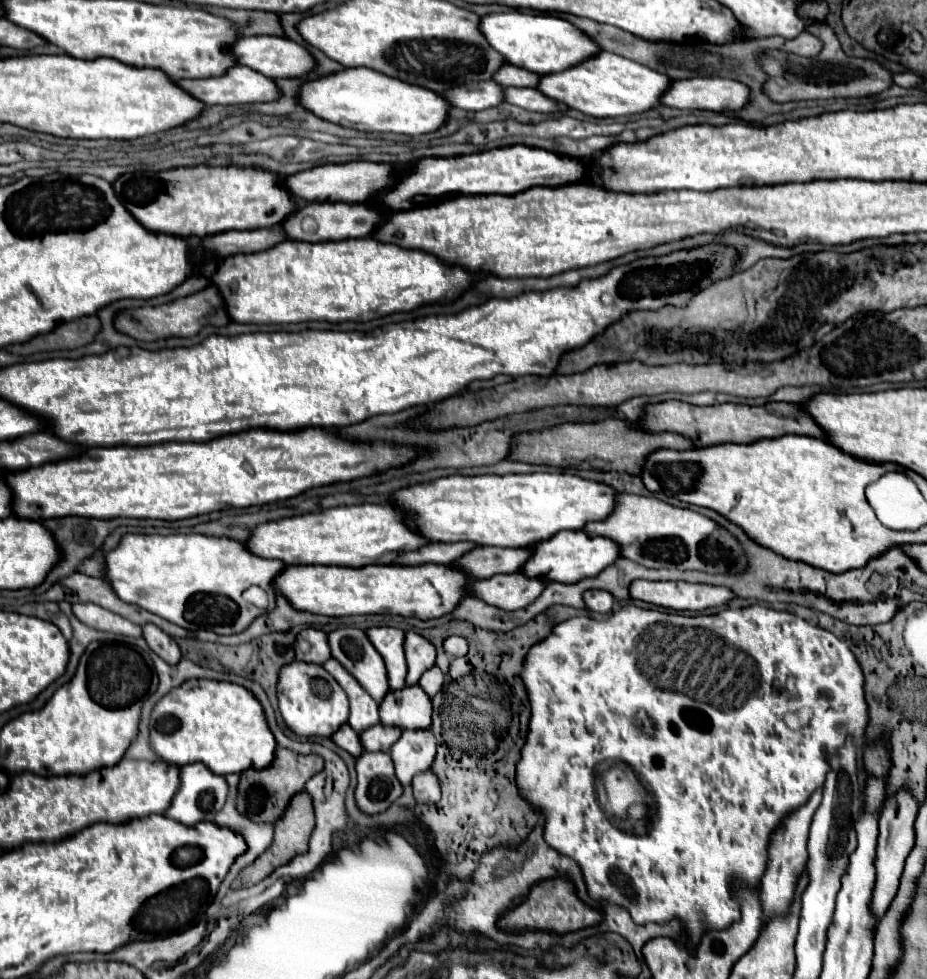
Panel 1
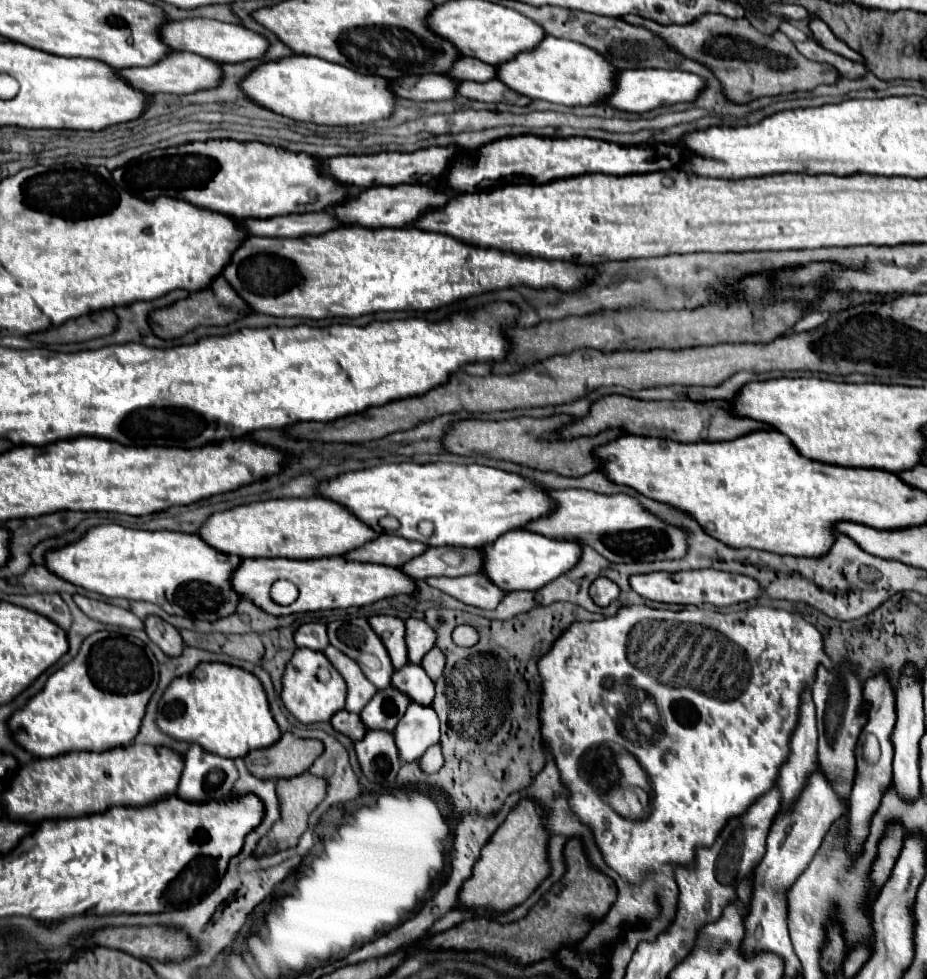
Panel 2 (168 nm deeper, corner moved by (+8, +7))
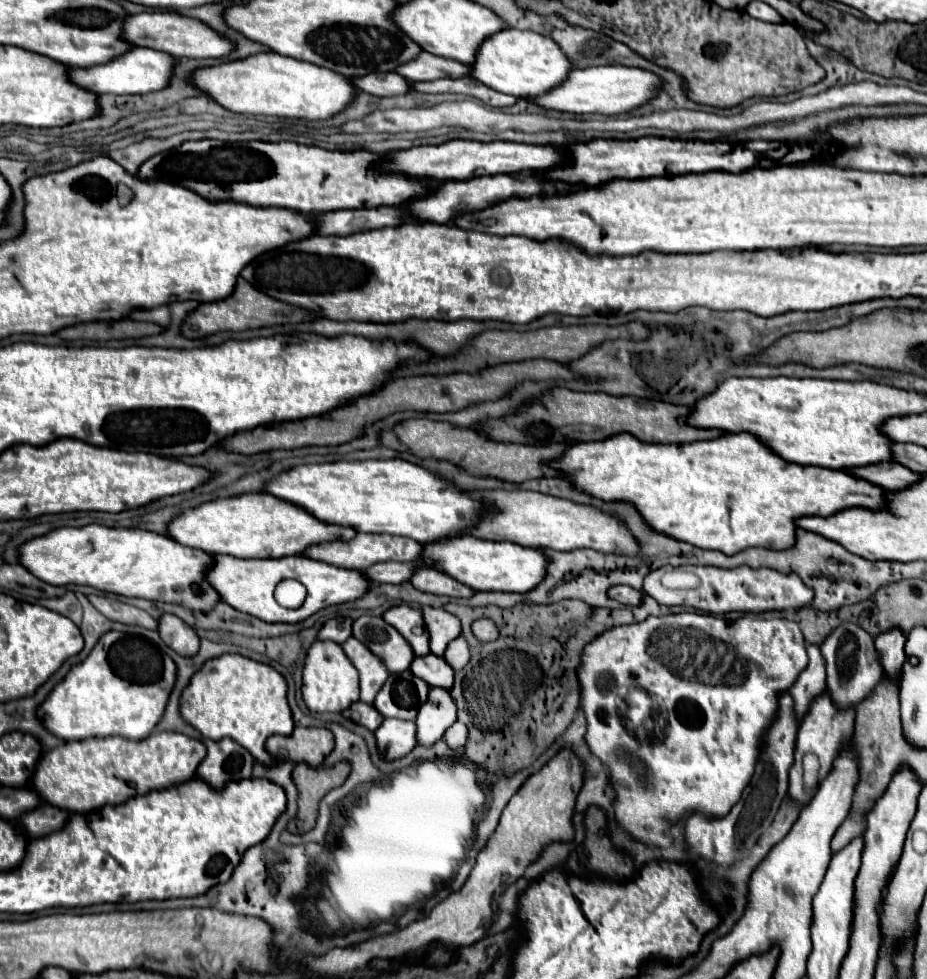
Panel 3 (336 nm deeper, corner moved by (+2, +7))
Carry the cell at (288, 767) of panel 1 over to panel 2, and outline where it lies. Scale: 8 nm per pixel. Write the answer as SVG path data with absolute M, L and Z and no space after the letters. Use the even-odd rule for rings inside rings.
M284 733L268 749L252 751L244 757L246 769L258 779L290 779L308 771L314 759L324 751L324 745L316 739L300 739L292 733Z

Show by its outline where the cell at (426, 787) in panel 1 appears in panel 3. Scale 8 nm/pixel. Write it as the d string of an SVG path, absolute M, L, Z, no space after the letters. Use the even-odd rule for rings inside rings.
M456 721L446 733L444 733L444 739L448 743L450 749L456 749L456 747L464 747L466 741L468 741L468 729L464 723Z

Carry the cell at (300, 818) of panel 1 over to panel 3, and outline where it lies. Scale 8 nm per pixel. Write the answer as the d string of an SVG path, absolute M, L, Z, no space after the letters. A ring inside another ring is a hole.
M340 761L332 767L326 767L326 765L310 767L308 763L298 763L294 767L292 777L294 777L294 783L300 791L298 815L296 815L298 833L302 827L304 827L304 833L314 827L320 799L330 789L340 787L348 775L350 775L350 763L348 761Z

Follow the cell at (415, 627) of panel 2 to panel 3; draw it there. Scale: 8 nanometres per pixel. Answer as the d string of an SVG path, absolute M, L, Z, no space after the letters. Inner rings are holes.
M422 607L422 615L426 629L430 633L430 651L442 655L446 645L460 635L462 631L460 619L448 613L446 609L438 609L438 607Z

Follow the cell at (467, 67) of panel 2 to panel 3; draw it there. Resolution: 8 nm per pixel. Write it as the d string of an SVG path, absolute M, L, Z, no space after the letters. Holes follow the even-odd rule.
M420 53L416 59L398 65L394 73L402 75L408 81L432 81L442 77L462 77L468 75L468 69L456 61L448 61L430 53Z

